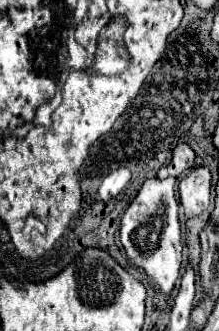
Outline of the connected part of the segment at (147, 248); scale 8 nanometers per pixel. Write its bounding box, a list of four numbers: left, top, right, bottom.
[119,177,181,293]

